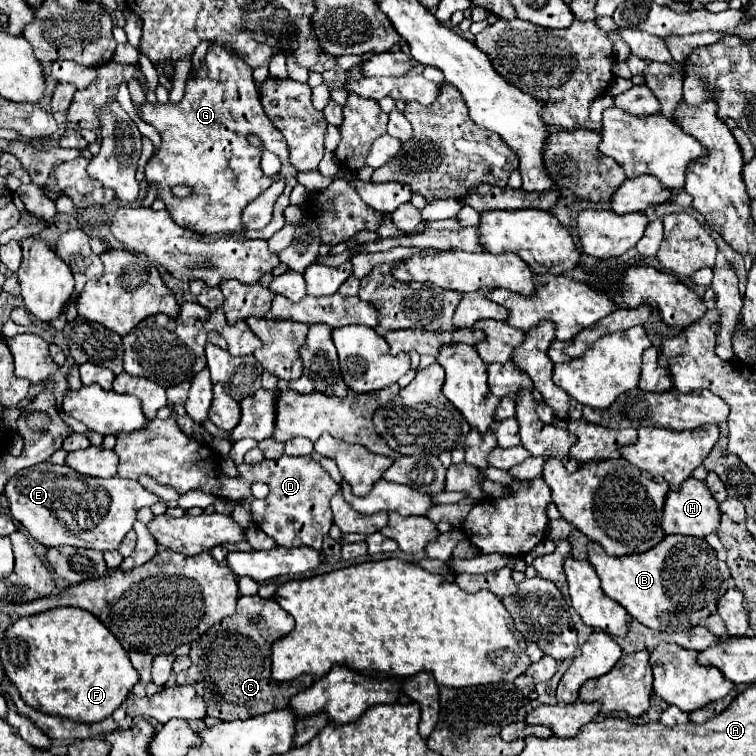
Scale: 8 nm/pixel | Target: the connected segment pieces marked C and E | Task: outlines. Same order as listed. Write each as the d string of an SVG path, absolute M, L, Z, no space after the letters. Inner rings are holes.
M258 595L238 599L236 613L216 623L204 637L190 643L192 667L176 675L178 685L192 685L196 693L208 705L208 717L220 721L250 719L270 709L282 709L302 689L300 681L274 681L270 677L270 647L274 641L288 635L294 627L294 619L276 603L264 601ZM260 615L262 621L252 625L250 617Z
M50 461L18 471L8 479L4 495L12 513L10 517L20 521L20 525L44 547L72 545L96 551L118 549L136 521L138 509L152 507L160 501L158 495L142 487L138 481L122 477L86 477L68 465L54 465Z

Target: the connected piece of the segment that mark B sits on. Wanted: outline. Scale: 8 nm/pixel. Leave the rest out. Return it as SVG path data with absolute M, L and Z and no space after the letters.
M668 535L650 553L632 557L610 557L598 543L590 541L588 561L602 581L602 591L642 625L656 631L688 631L700 625L702 619L716 613L716 603L730 585L726 561L698 537Z

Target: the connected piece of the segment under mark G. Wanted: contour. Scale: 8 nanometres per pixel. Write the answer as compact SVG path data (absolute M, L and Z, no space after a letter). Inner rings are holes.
M210 45L196 77L186 83L184 99L178 105L144 103L140 107L140 117L154 125L162 137L160 151L146 165L146 179L158 185L158 197L166 203L166 209L178 225L208 235L244 231L240 221L244 207L280 179L286 181L286 195L278 197L272 221L264 229L244 231L244 235L250 239L270 239L286 223L282 211L290 203L288 197L296 185L296 171L288 163L288 145L272 121L268 121L256 91L252 69L236 51L224 45ZM248 135L258 135L262 147L250 145ZM262 149L280 157L282 169L276 177L264 177L260 169ZM174 185L190 185L194 195L184 199L174 197L170 195Z

